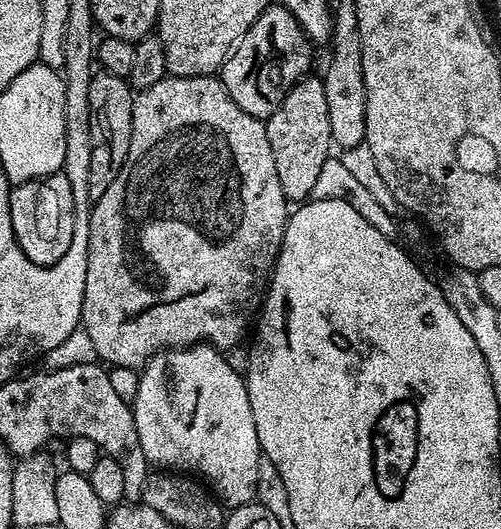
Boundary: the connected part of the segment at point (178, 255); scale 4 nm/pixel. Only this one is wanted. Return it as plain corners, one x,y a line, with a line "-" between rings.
166,75
165,79
155,82
155,86
147,86
146,88
140,89
133,98
131,150
127,150
127,158
123,162
123,170
119,170
119,174
115,174
111,186
107,186
107,190
103,190
103,198
92,201
92,208
90,210
90,237
88,239
88,245
85,248
87,250
87,278
81,286
80,327
87,330
87,334
90,336
91,342
97,351
97,360
114,368
135,368
140,370
148,364
152,356
170,348
187,348
191,344
204,344
208,342
212,344
214,348
224,350
242,343
242,341
246,339
244,337
245,331
247,331
248,328
250,331
251,325
255,320
255,313
260,309
263,303
265,290
269,287
269,277
273,275
273,265
276,264
277,256
281,253
281,243
283,242
283,234
285,233
286,219
287,201
283,194
283,186
279,186
279,174
275,170
275,154
271,154
271,142
267,142
267,130
265,129
264,123
255,118
251,118
251,114
247,114
247,110
239,110
239,106
235,106
235,102
231,102
231,94
227,94
227,90
221,85
221,81
216,75

